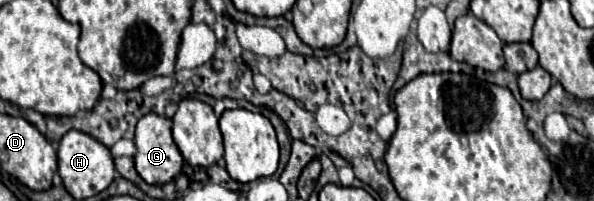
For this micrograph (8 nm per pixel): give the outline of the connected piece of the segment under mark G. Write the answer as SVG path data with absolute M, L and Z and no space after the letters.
M146 114L144 118L140 118L138 126L136 126L136 156L134 156L134 164L138 174L142 176L144 182L148 184L166 184L170 182L176 174L180 174L182 170L182 154L178 150L178 146L172 140L172 120L166 116L158 116L158 114Z

